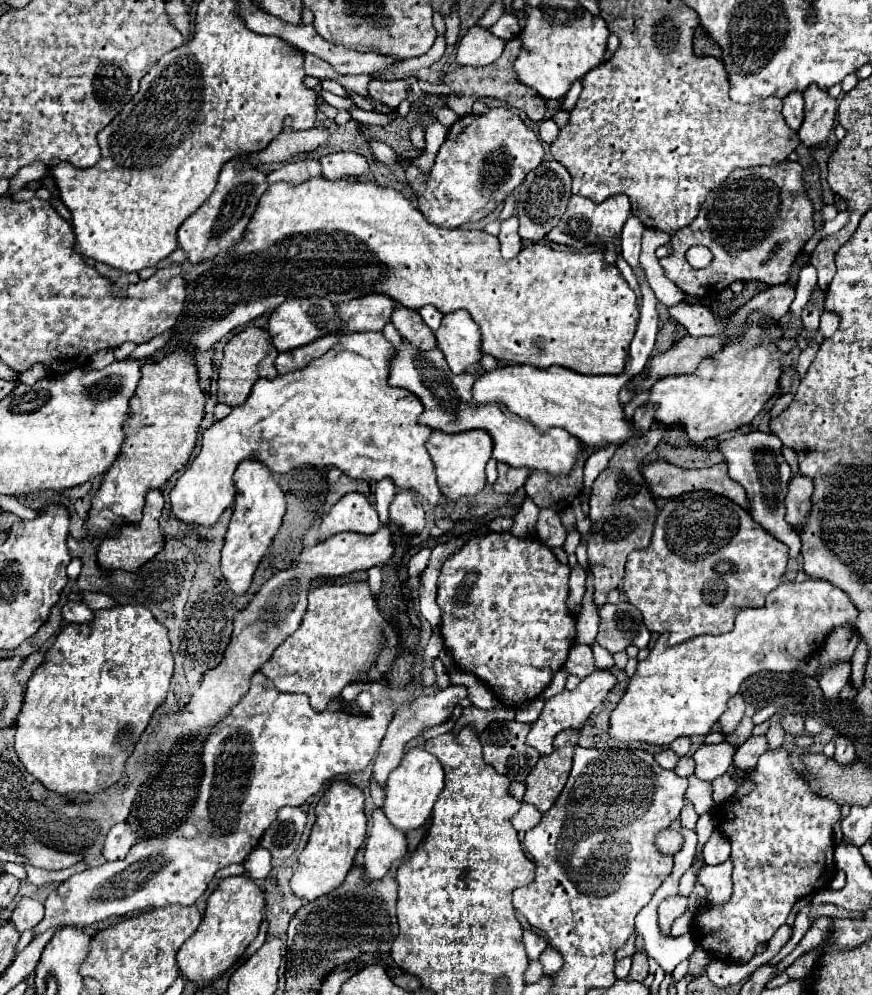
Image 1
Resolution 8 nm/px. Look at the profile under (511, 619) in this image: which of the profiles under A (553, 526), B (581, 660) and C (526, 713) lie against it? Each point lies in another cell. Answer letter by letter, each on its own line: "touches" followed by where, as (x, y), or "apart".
A: touches (542, 541)
B: touches (566, 657)
C: touches (525, 702)

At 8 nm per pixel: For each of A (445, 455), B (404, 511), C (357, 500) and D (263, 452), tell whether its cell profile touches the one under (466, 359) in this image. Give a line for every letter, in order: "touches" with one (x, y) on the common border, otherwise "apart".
A: apart
B: apart
C: apart
D: apart

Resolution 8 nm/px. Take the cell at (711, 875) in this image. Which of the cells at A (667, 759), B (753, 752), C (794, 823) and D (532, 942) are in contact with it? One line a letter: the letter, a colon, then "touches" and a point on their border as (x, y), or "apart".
A: apart
B: apart
C: touches (732, 888)
D: apart

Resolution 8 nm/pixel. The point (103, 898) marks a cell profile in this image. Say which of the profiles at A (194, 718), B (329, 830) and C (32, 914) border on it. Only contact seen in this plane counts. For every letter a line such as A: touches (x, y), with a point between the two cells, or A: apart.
A: touches (233, 706)
B: touches (333, 780)
C: touches (42, 917)

